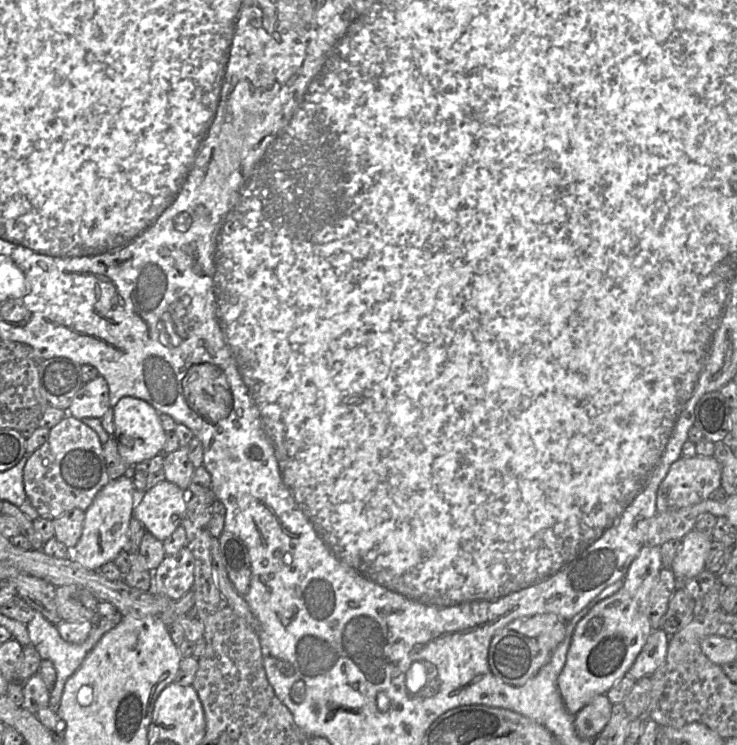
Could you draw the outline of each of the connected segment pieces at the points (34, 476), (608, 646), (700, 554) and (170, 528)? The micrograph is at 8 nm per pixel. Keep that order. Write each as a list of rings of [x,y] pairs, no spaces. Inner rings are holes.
[[[69,415],[49,430],[47,441],[33,452],[23,469],[27,499],[40,517],[49,520],[73,509],[86,511],[109,480],[97,433]]]
[[[644,545],[629,567],[622,588],[596,604],[577,623],[565,665],[558,677],[559,692],[569,713],[576,715],[628,673],[653,631],[649,619],[649,596],[659,582],[663,567],[660,547]]]
[[[693,530],[682,541],[682,547],[670,567],[677,581],[677,588],[684,587],[685,582],[706,570],[705,562],[713,539]]]
[[[168,481],[160,482],[143,495],[139,495],[133,509],[133,518],[143,524],[146,532],[163,542],[181,525],[186,511],[187,498],[187,491],[177,485]]]

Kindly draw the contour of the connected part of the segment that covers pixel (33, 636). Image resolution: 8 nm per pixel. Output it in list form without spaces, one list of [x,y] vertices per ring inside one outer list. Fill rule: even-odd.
[[[35,611],[33,619],[26,624],[30,643],[35,647],[42,659],[48,659],[53,663],[56,670],[56,680],[54,686],[50,690],[49,709],[54,711],[57,710],[66,680],[79,668],[85,657],[93,649],[97,642],[107,632],[116,627],[121,622],[122,618],[123,616],[116,611],[114,615],[110,615],[107,616],[106,619],[102,619],[98,627],[92,628],[87,639],[83,643],[72,644],[61,638],[56,625],[49,622],[40,612]]]

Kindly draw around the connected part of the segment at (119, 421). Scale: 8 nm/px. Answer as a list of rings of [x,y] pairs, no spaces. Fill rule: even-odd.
[[[123,397],[113,407],[114,435],[123,461],[130,467],[157,455],[163,454],[166,432],[163,429],[159,412],[144,400],[134,397]]]

